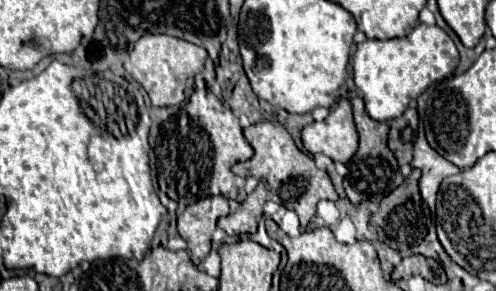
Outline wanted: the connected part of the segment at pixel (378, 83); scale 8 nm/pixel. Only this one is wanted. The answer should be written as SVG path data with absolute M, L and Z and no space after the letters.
M419 24L405 38L365 40L353 54L355 86L363 92L365 108L373 120L393 120L405 112L411 100L419 98L429 84L453 74L459 64L459 52L451 36L439 26Z

